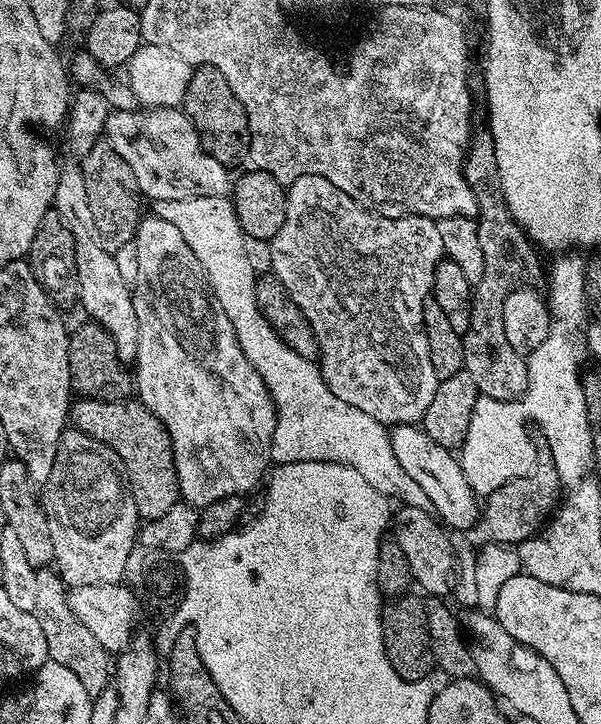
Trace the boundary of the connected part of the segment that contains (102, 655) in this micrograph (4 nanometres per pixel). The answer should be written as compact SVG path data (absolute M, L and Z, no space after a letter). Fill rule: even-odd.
M45 566L36 570L38 574L38 586L36 588L36 617L42 622L42 634L46 634L46 646L51 660L74 670L78 682L95 698L102 694L104 688L110 684L110 653L74 618L74 610L68 605L68 592L60 573L51 567ZM109 660L109 664L108 664Z

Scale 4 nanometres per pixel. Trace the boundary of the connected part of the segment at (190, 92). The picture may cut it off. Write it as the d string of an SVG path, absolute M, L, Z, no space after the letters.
M197 67L190 78L190 86L186 86L182 111L199 132L204 149L214 158L218 158L220 164L231 166L239 160L248 160L252 137L248 129L248 119L242 102L238 102L234 90L230 90L228 79L221 72L213 68Z

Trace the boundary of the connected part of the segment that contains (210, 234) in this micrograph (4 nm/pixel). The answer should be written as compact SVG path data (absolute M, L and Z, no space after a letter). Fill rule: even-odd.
M221 194L191 196L181 200L157 200L154 204L154 212L155 215L166 218L166 222L178 226L182 238L186 238L186 246L190 246L190 250L194 250L194 258L202 262L202 270L206 274L212 293L222 306L226 318L230 318L230 326L234 326L234 334L238 338L238 346L242 346L242 354L246 354L250 366L254 366L254 370L258 370L258 374L266 382L268 393L272 395L272 401L276 407L276 425L270 442L271 463L273 465L290 462L345 464L358 470L358 474L362 474L362 478L366 478L366 482L370 482L370 486L374 486L374 490L378 490L383 496L393 501L401 500L399 502L401 505L410 508L431 509L432 503L430 498L426 498L422 486L413 482L402 470L402 466L398 466L398 458L394 458L391 431L382 422L370 418L370 414L362 414L358 406L350 406L350 402L342 402L342 398L334 398L330 386L326 386L322 378L317 361L302 358L302 354L294 354L294 350L290 350L290 346L286 346L286 342L282 342L280 335L266 322L266 318L262 318L262 310L258 310L256 297L258 272L252 269L252 260L248 257L250 244L240 228L236 207L231 199Z

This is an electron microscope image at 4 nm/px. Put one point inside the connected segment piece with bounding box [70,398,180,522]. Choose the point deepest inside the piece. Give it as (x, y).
(133, 431)

